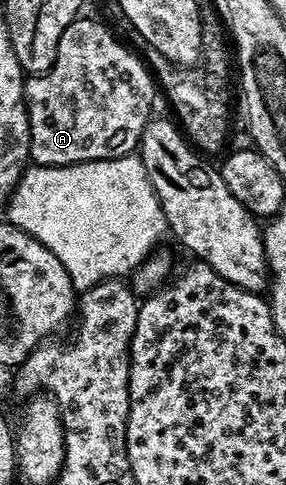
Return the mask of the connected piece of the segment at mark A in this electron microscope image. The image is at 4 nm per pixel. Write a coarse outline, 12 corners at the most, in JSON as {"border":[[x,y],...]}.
{"border":[[95,18],[23,96],[36,166],[138,151],[146,64]]}

